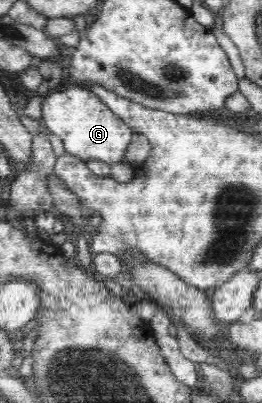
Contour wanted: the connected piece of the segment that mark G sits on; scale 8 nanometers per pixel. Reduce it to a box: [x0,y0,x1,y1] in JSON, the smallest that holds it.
[41,88,132,166]

